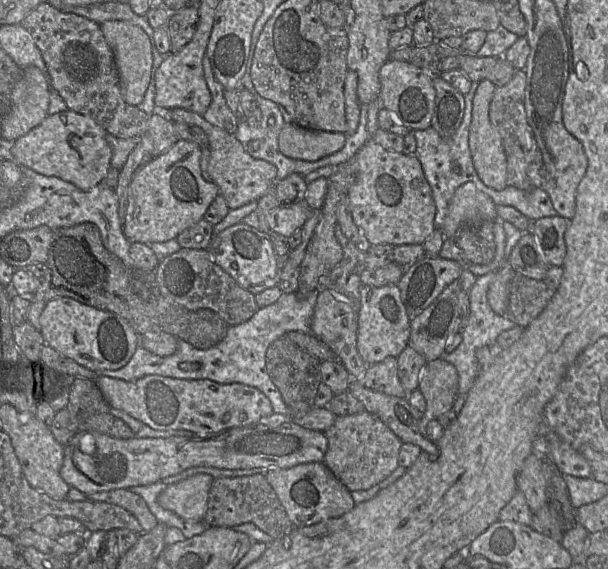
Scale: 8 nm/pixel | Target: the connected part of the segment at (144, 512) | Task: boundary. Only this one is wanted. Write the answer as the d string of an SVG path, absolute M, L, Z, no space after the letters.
M115 489L86 495L88 501L110 503L124 508L137 519L143 532L152 530L158 524L146 502L129 489Z

